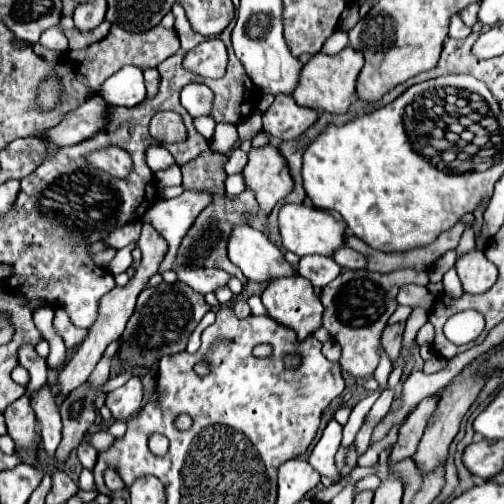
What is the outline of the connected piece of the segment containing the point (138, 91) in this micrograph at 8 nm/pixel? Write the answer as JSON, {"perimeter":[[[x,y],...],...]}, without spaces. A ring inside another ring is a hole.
{"perimeter":[[[127,65],[115,75],[111,75],[99,93],[105,101],[111,105],[121,107],[135,107],[145,99],[145,83],[143,83],[143,71],[139,67]]]}

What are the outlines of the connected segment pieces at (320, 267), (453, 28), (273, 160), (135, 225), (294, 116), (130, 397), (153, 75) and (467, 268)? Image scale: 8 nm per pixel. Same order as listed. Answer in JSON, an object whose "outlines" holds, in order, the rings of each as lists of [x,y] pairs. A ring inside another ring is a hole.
{"outlines":[[[[308,255],[300,258],[297,270],[301,276],[311,281],[314,287],[325,287],[341,273],[342,268],[331,257]]],[[[455,13],[451,17],[451,23],[449,23],[449,37],[455,37],[455,39],[463,39],[471,33],[471,27],[467,27],[463,21],[461,21],[461,15]]],[[[271,143],[257,149],[251,147],[243,177],[247,187],[255,191],[257,203],[265,213],[269,213],[279,201],[283,201],[293,189],[289,165],[279,147]]],[[[133,221],[133,223],[123,225],[123,229],[119,227],[119,229],[111,231],[109,237],[105,239],[105,243],[115,247],[115,249],[121,249],[121,247],[127,247],[131,243],[137,243],[139,233],[141,233],[141,221]]],[[[277,95],[275,101],[273,101],[273,105],[263,113],[263,129],[265,129],[267,133],[271,133],[273,137],[281,139],[281,141],[297,139],[297,137],[299,137],[301,133],[305,133],[315,121],[317,121],[317,111],[307,109],[307,107],[299,107],[291,95]]],[[[131,377],[123,387],[107,393],[105,405],[115,421],[127,421],[143,407],[143,385],[139,377]]],[[[147,69],[147,99],[151,99],[157,93],[160,79],[157,69]]],[[[479,249],[463,255],[457,261],[455,269],[461,279],[463,291],[471,293],[471,295],[485,293],[497,281],[497,267],[491,261],[487,261],[485,253],[481,253]]]]}

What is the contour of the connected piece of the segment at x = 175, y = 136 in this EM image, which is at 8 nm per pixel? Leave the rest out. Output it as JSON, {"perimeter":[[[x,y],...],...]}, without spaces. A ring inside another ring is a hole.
{"perimeter":[[[175,111],[155,113],[149,123],[149,133],[159,143],[177,143],[187,137],[183,119]]]}

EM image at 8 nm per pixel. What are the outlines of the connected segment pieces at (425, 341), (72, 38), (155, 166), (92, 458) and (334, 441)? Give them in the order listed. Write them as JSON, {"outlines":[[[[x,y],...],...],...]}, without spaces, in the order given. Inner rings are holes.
{"outlines":[[[[425,323],[417,333],[417,345],[431,345],[433,339],[435,339],[435,331],[433,331],[431,323]]],[[[103,21],[97,29],[91,29],[91,31],[79,31],[79,29],[69,29],[65,31],[67,39],[69,39],[69,49],[83,49],[83,47],[89,47],[91,43],[103,39],[107,33],[109,33],[109,27],[111,23],[109,21]]],[[[155,145],[155,147],[147,149],[147,165],[151,167],[151,171],[163,171],[163,169],[173,167],[175,159],[165,147]]],[[[83,441],[79,447],[77,447],[77,453],[79,453],[79,461],[83,467],[87,469],[93,469],[95,467],[95,461],[97,461],[97,449],[93,445],[89,445],[87,441]]],[[[331,419],[309,457],[309,465],[315,471],[319,471],[323,477],[331,479],[333,483],[337,483],[341,479],[339,471],[335,467],[335,461],[333,461],[339,445],[341,445],[341,425],[335,419]]]]}

